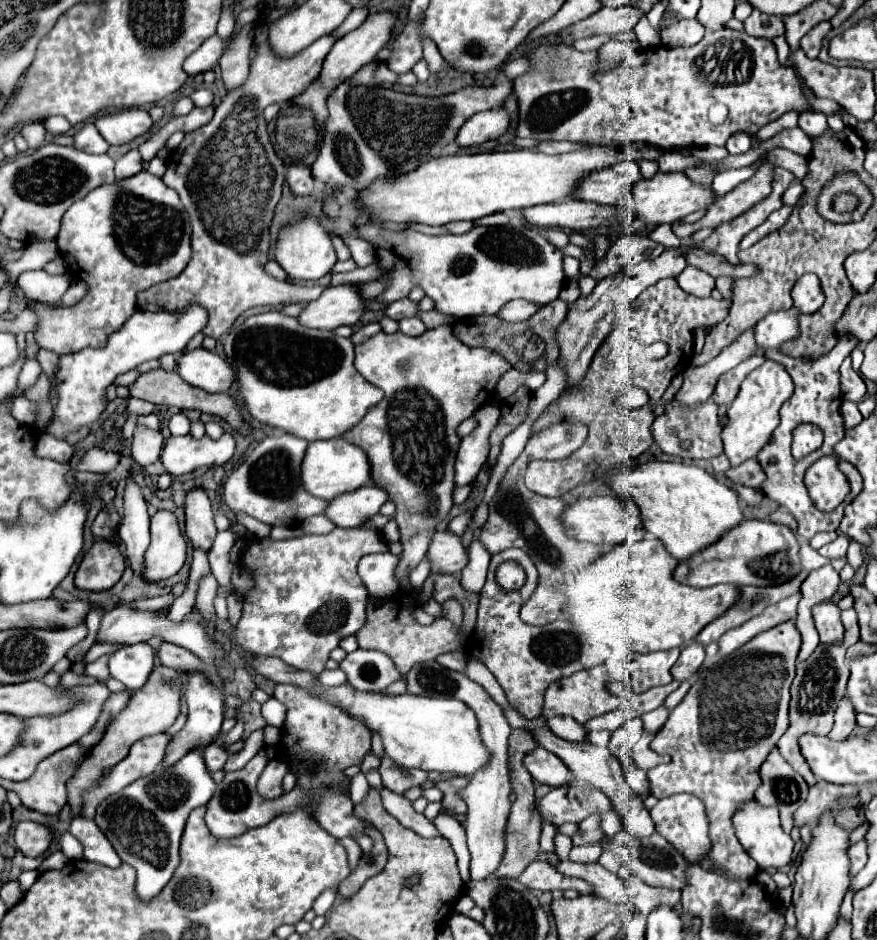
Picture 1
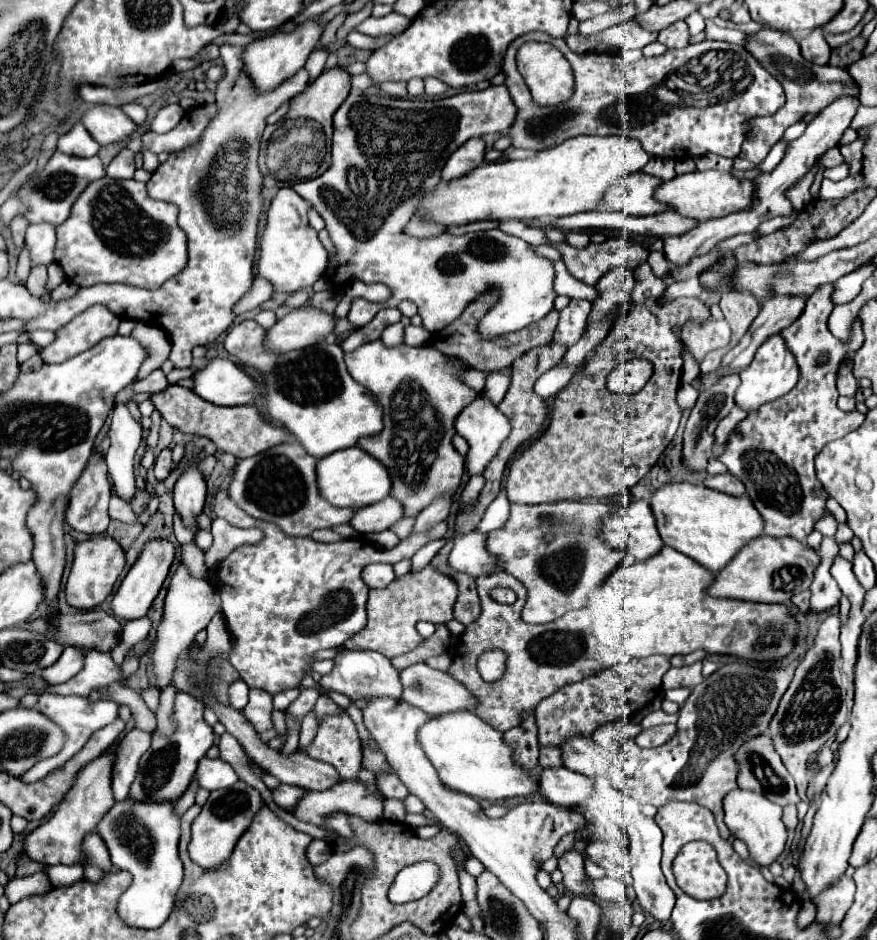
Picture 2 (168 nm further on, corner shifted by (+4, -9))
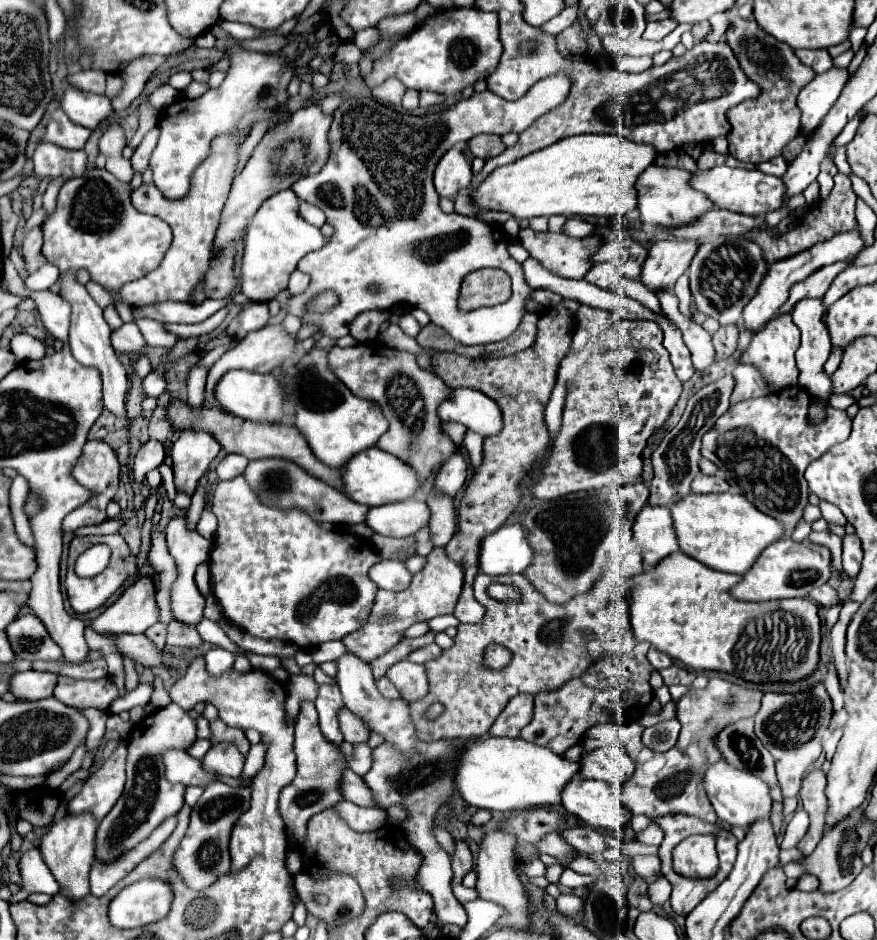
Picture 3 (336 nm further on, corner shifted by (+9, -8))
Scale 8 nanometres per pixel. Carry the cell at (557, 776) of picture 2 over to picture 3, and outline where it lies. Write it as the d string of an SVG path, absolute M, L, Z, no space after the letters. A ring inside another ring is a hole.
M575 776L563 790L563 806L569 814L581 818L593 828L621 830L629 826L631 812L613 794L611 786L599 780L585 780Z

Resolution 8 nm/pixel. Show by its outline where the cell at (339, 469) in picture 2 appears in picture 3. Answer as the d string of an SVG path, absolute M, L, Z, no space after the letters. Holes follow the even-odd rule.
M369 448L365 452L359 452L349 460L349 464L343 468L343 494L351 500L367 506L381 506L391 502L409 500L415 496L419 488L419 476L413 470L411 464L405 464L397 456L383 452L379 448Z

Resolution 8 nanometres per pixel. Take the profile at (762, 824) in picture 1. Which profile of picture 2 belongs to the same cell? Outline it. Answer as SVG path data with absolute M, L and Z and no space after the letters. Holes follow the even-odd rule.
M734 789L724 799L724 813L726 813L726 817L724 817L726 827L730 829L730 833L736 839L746 843L752 863L770 867L782 855L782 851L786 847L786 827L782 823L782 809L778 805L774 805L760 793Z

